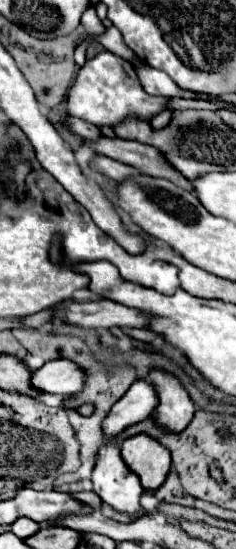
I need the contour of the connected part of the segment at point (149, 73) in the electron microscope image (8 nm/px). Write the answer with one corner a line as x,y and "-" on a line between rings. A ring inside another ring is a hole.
134,62
134,70
142,82
142,88
150,92
152,96
164,96
164,98
198,98
194,92
186,92
176,86
174,80
170,80
164,72
144,64
144,62

